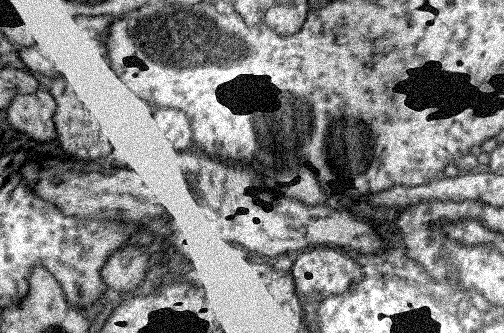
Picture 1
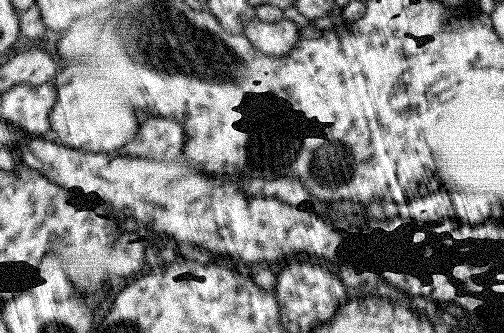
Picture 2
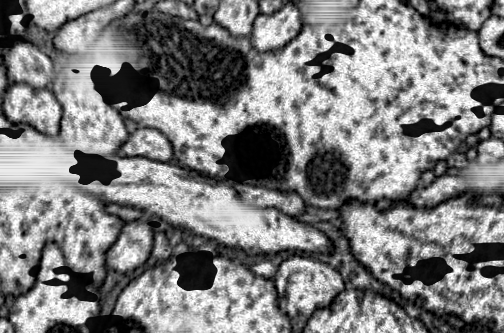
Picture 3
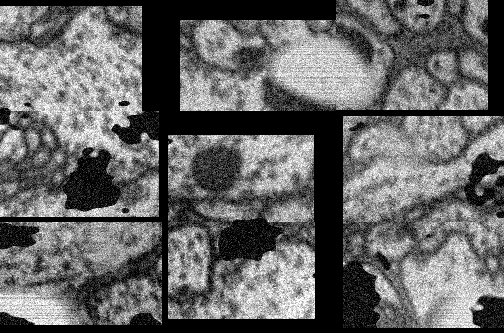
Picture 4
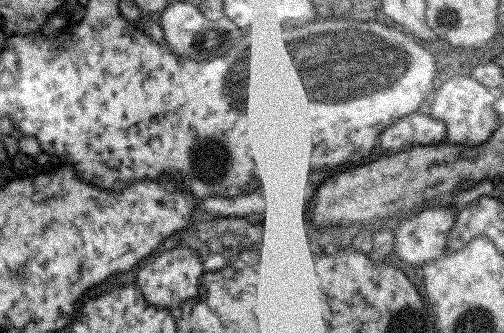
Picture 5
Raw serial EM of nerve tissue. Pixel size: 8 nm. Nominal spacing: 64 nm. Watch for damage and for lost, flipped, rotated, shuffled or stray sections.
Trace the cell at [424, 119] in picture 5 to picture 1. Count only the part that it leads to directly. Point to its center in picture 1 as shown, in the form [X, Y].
[169, 129]

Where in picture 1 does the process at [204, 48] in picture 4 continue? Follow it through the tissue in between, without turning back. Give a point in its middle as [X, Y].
[287, 20]

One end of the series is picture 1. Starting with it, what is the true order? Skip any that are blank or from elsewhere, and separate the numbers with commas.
1, 2, 3, 4, 5

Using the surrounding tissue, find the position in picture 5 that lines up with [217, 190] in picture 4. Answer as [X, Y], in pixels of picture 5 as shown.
[215, 186]

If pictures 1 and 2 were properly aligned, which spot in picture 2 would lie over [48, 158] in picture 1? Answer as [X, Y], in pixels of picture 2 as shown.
[52, 152]

